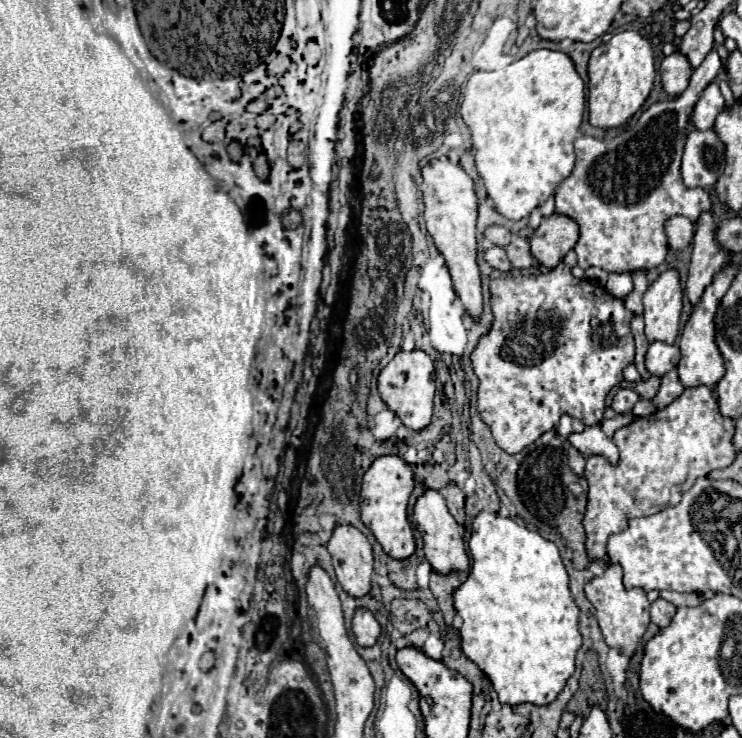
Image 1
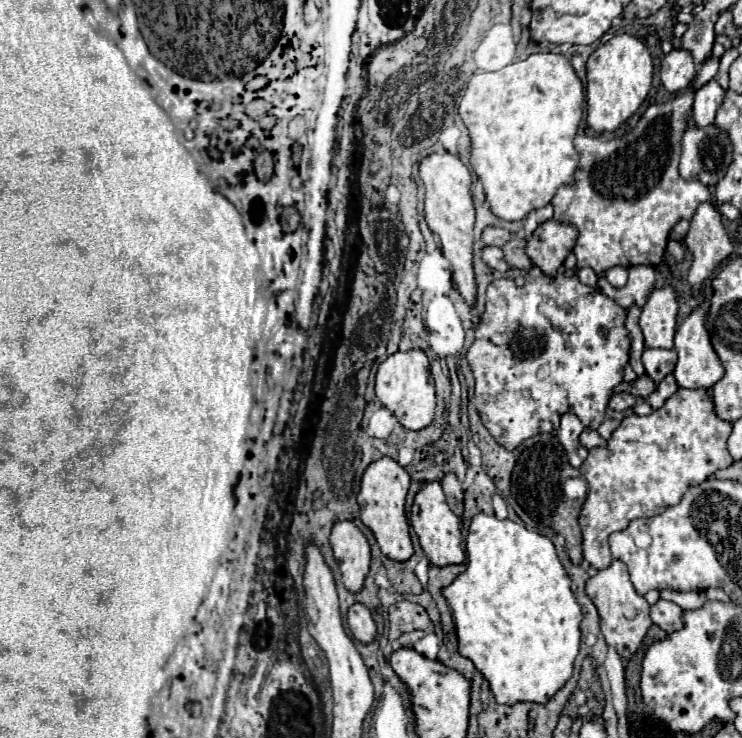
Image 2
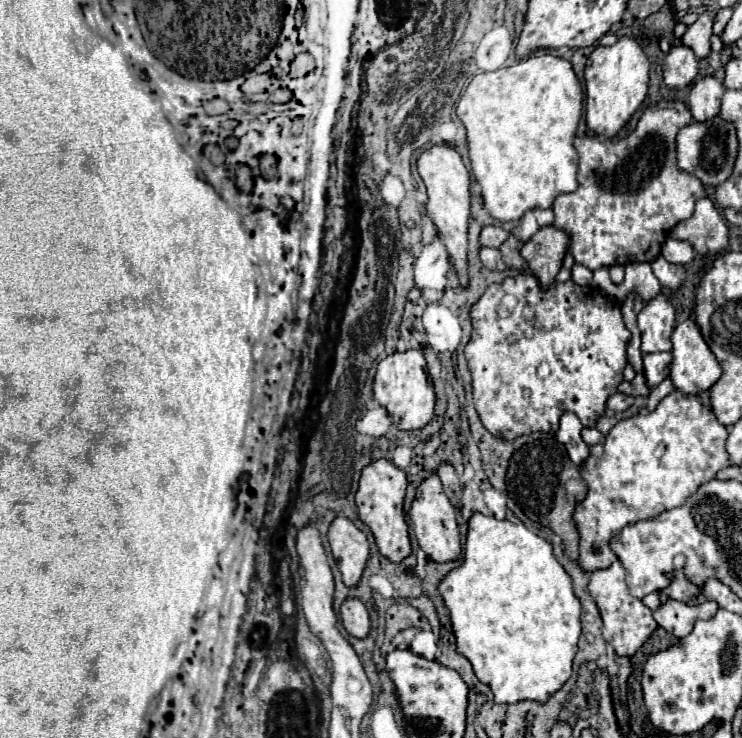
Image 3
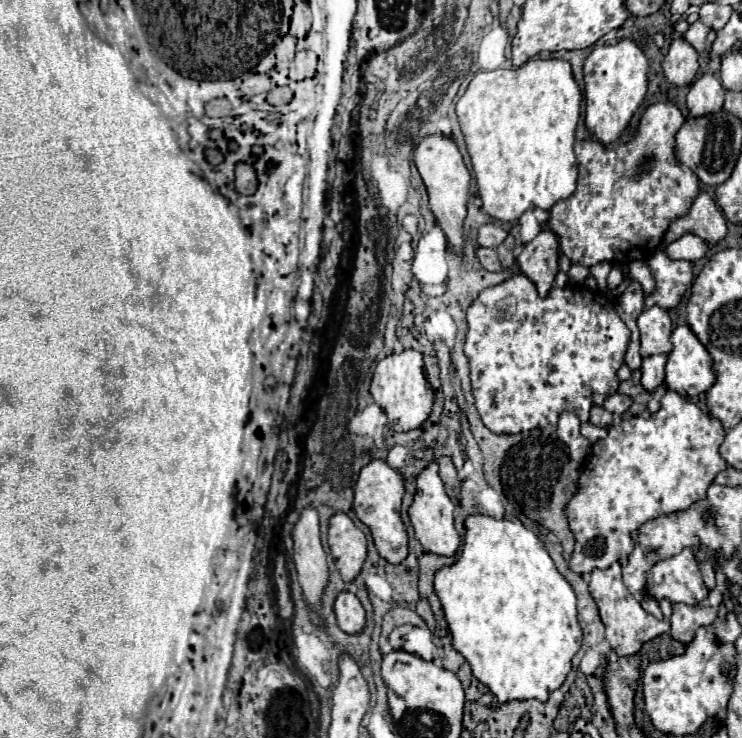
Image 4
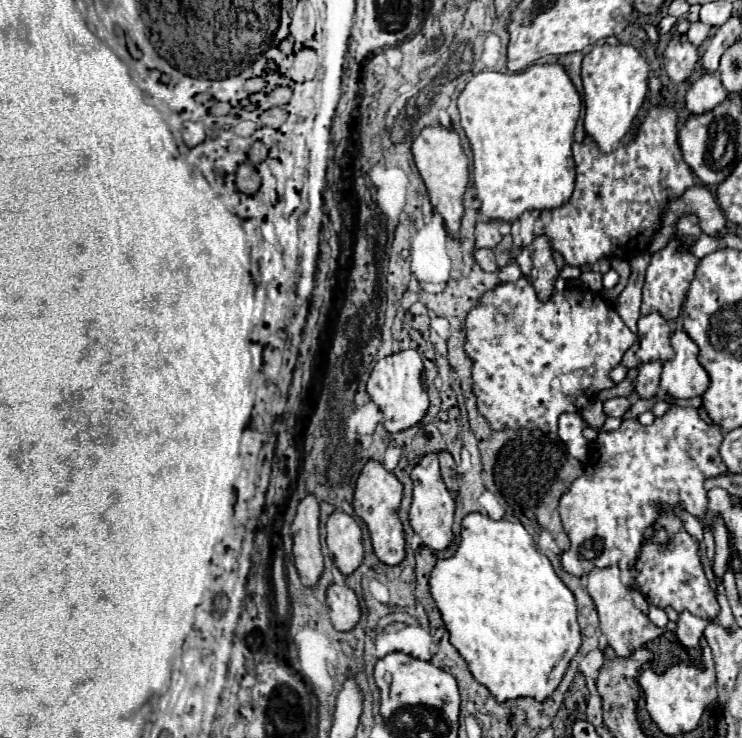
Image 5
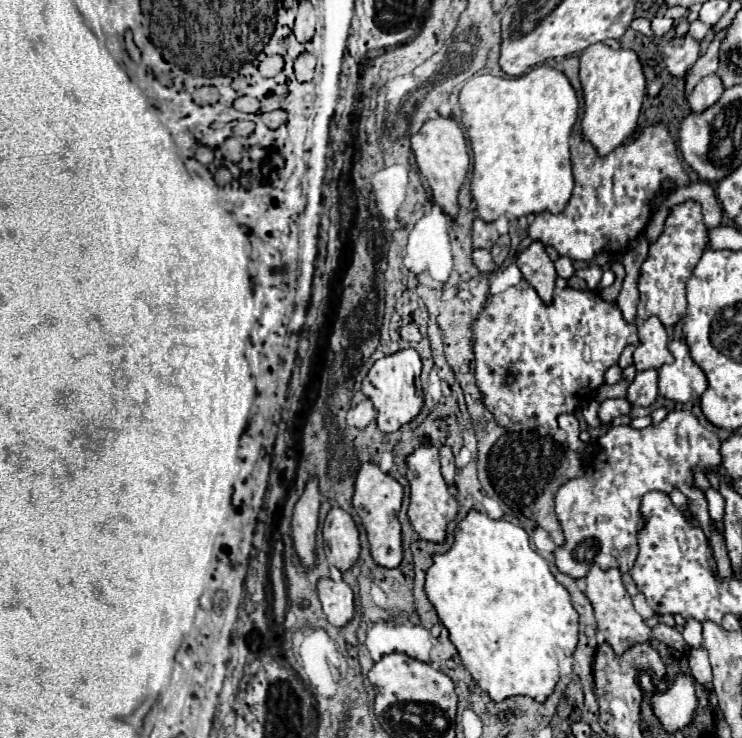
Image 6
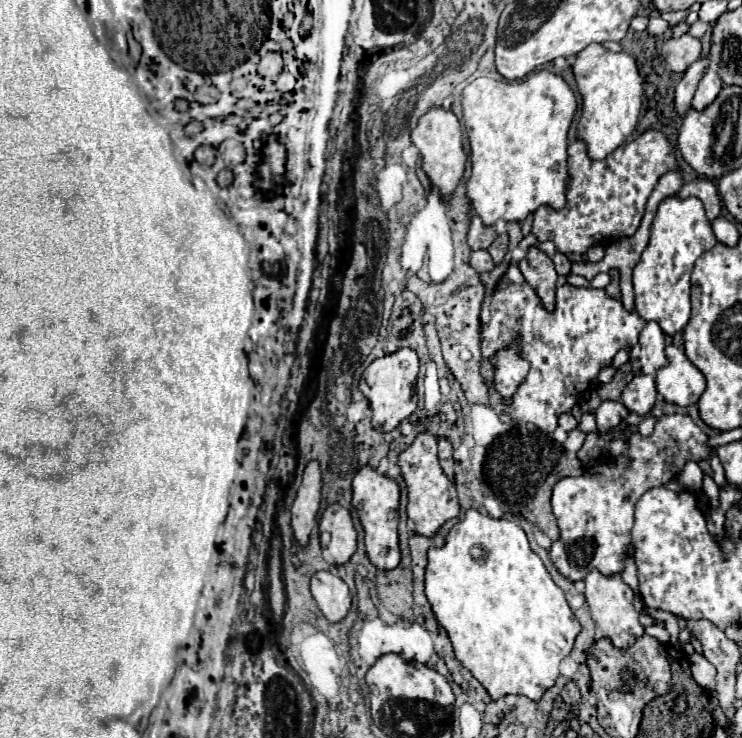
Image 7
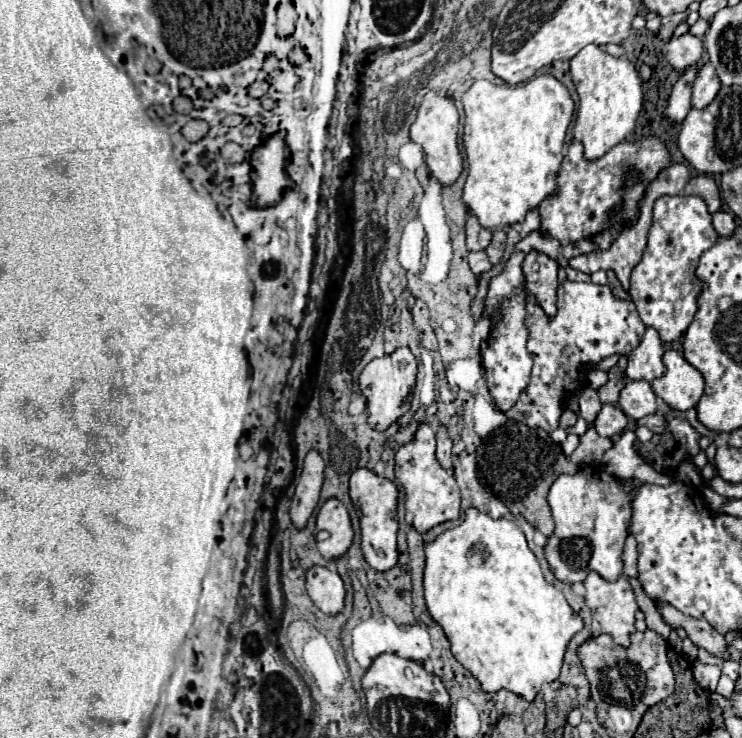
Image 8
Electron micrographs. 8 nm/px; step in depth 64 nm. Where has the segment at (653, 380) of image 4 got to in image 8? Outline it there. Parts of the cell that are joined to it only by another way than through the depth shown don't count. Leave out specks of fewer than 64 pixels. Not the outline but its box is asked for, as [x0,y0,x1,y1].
[620,380,658,422]

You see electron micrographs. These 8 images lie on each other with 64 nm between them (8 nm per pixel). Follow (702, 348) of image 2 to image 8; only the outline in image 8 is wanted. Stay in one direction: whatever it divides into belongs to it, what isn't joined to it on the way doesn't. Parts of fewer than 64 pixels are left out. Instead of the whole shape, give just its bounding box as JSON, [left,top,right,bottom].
[652,350,704,412]

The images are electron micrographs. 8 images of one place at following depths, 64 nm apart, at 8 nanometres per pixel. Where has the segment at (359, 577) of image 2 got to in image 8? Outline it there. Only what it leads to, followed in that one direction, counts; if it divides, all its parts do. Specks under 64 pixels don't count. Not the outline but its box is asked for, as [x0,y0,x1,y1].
[316,498,354,560]

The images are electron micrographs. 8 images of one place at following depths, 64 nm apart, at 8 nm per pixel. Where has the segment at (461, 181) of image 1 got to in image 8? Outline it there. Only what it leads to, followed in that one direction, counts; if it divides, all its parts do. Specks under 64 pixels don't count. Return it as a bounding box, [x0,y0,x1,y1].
[410,90,462,184]

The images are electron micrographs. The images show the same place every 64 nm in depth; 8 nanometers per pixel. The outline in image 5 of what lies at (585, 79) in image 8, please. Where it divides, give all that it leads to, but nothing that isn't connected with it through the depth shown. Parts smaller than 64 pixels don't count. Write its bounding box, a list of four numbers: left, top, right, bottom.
[582,44,648,152]

